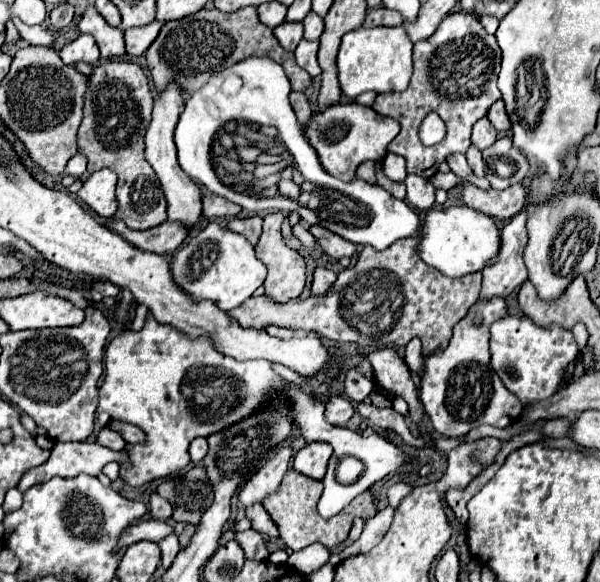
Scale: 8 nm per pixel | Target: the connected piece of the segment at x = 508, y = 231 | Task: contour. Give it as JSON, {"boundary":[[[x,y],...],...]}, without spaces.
{"boundary":[[[529,209],[515,215],[501,231],[501,247],[499,259],[489,269],[483,269],[483,285],[479,301],[489,301],[493,297],[507,297],[515,287],[527,279],[527,269],[523,263],[523,249],[527,245],[527,221]]]}

